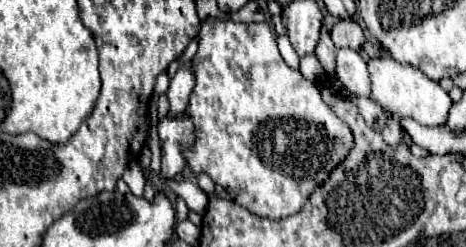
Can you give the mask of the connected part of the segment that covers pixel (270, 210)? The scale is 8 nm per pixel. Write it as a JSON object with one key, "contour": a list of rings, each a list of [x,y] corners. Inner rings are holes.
{"contour":[[[206,18],[192,62],[196,84],[186,106],[186,116],[194,122],[194,146],[182,150],[192,174],[208,174],[236,204],[260,218],[282,220],[296,214],[312,190],[346,158],[352,146],[348,126],[328,108],[312,80],[286,66],[276,46],[276,34],[272,34],[266,22],[242,24]]]}

